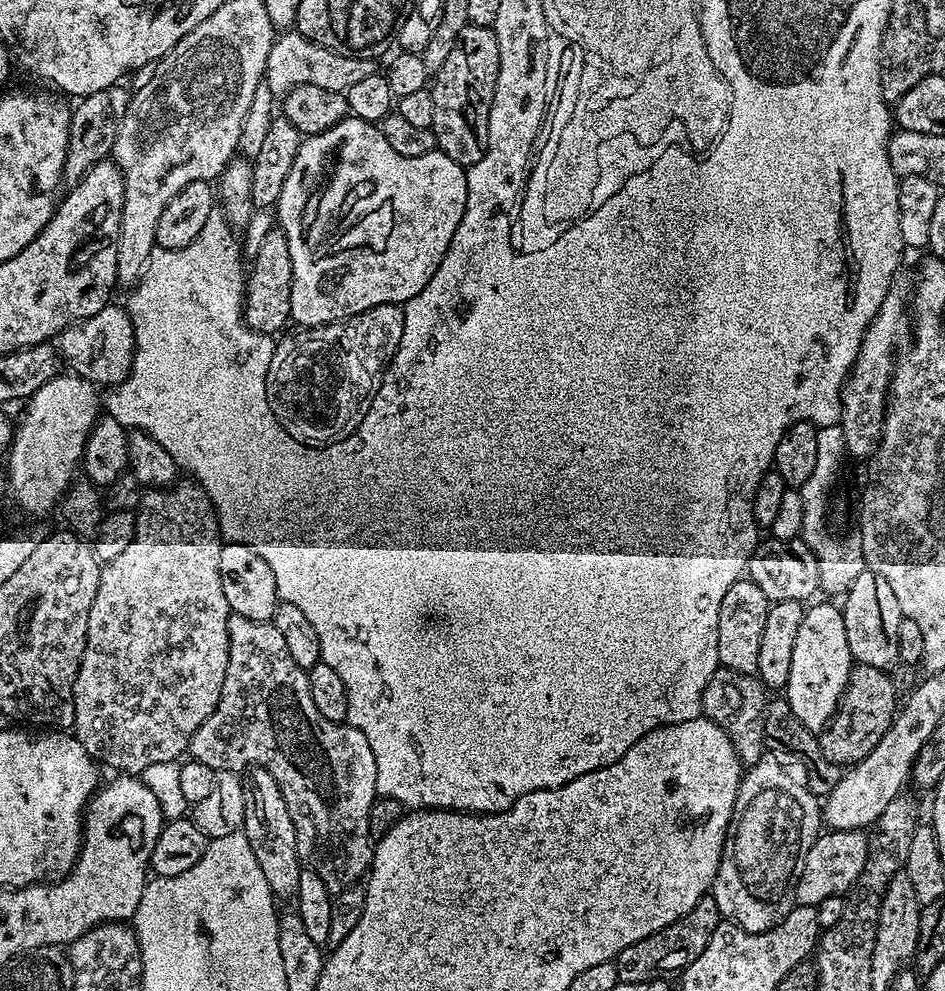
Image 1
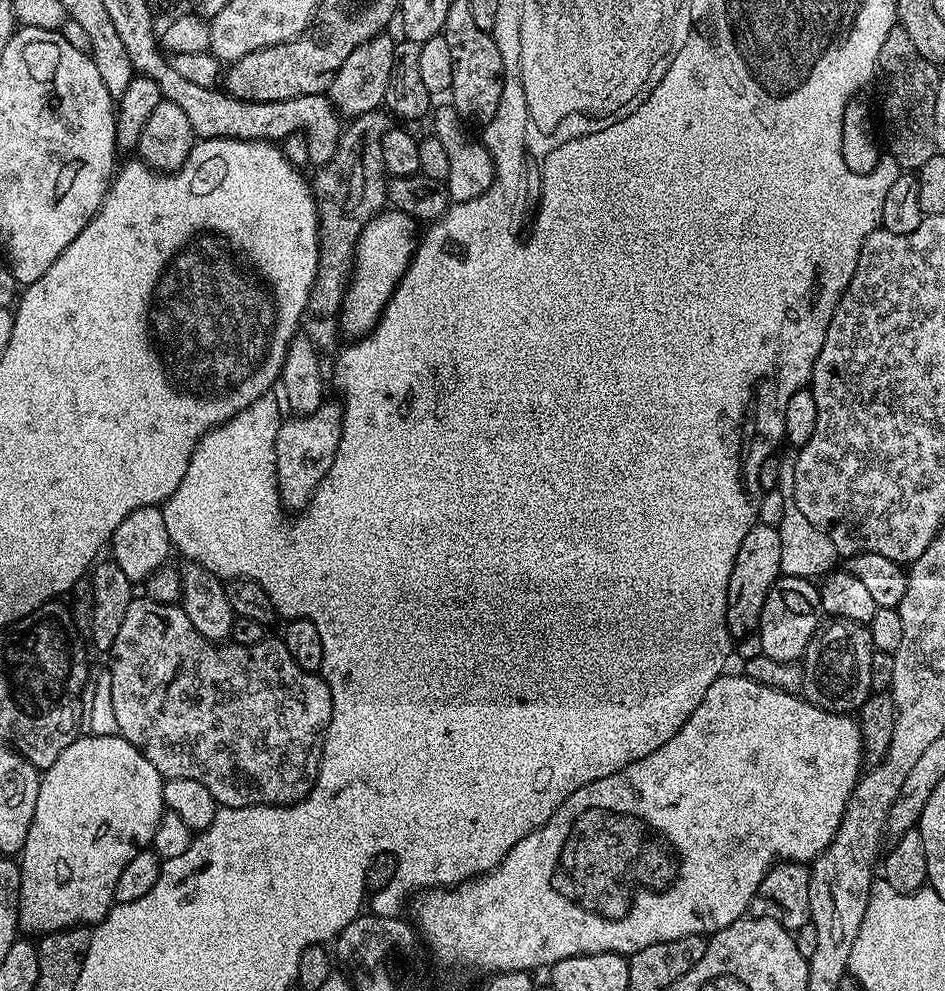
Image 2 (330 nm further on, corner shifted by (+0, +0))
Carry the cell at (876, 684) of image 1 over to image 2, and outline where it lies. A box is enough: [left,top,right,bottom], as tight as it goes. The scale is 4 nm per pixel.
[802,619,874,713]

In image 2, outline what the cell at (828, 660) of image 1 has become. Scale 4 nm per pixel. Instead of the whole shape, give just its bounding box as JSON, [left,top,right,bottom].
[759,575,822,661]

